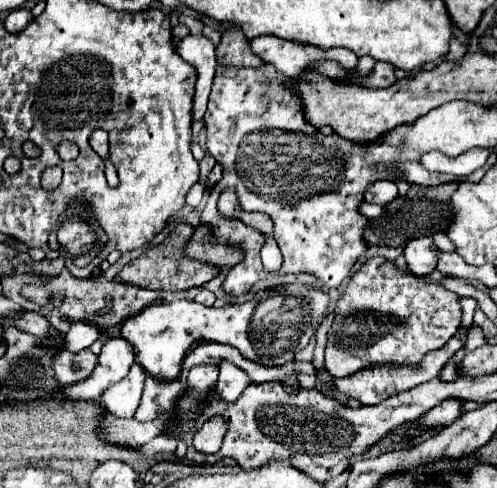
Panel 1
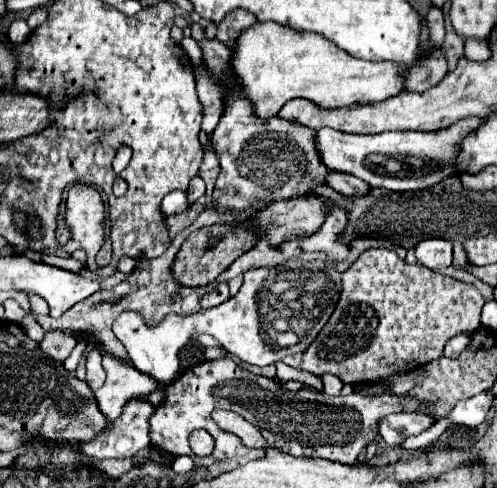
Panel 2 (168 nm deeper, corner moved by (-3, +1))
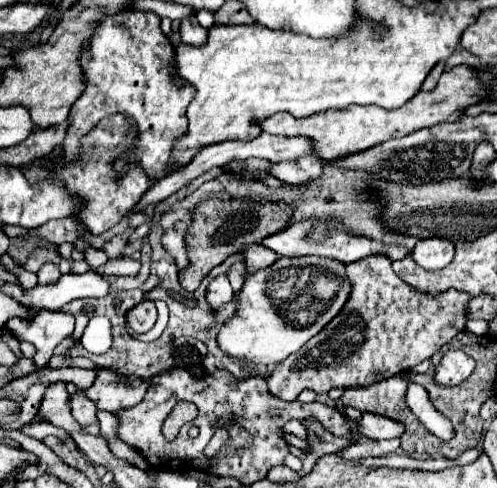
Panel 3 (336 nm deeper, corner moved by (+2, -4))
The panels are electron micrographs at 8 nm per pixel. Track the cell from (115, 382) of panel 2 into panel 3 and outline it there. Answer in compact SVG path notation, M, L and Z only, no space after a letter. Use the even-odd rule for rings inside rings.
M75 392L71 396L71 412L73 418L81 424L81 426L91 426L97 424L97 404L91 402L89 398L85 398L81 392Z

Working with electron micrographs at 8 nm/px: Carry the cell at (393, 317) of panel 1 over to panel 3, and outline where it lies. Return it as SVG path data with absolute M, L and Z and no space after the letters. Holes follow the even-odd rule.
M373 254L347 264L347 278L351 282L349 300L321 334L281 362L267 378L273 396L295 400L305 388L321 394L335 386L371 386L373 382L411 370L465 330L469 322L469 294L459 290L445 290L441 294L421 292L395 276L391 264L385 254Z

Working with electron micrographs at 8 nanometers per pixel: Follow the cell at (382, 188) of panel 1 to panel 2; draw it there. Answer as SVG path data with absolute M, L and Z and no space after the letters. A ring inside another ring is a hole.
M330 171L326 175L326 185L346 197L360 197L370 191L370 185L366 185L362 179L348 173L338 173L338 171Z

